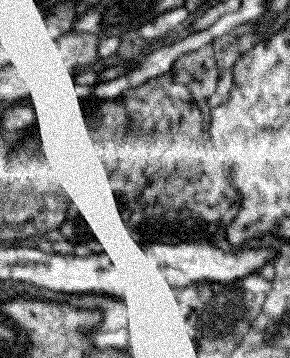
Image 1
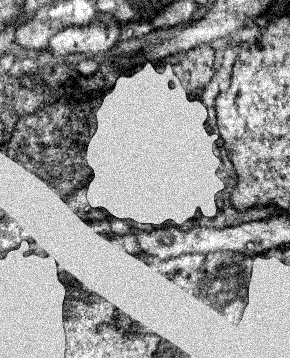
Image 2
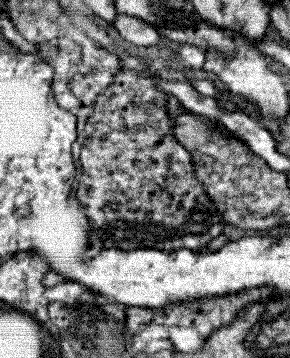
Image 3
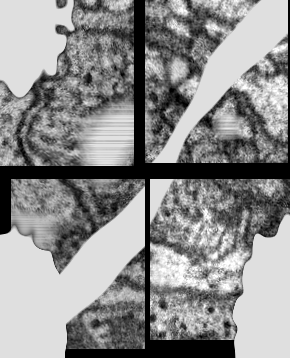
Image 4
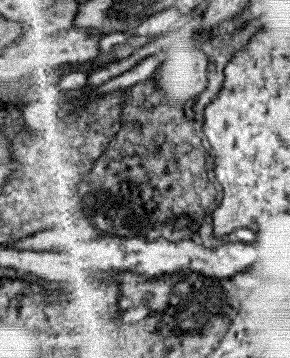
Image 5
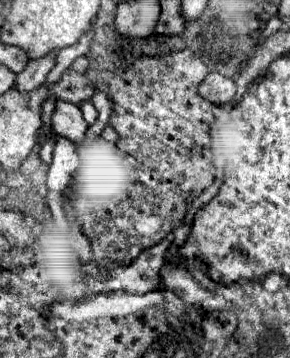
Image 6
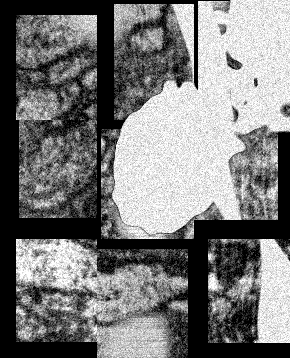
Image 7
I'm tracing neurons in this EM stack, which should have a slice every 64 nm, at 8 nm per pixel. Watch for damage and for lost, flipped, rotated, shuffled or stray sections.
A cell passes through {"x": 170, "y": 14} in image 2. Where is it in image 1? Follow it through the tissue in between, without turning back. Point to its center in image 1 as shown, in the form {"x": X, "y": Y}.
{"x": 165, "y": 23}

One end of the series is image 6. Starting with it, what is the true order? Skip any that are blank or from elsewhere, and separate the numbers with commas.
6, 4, 7, 3, 1, 5, 2

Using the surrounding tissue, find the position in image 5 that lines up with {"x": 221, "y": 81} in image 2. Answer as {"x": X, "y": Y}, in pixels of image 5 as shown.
{"x": 209, "y": 89}

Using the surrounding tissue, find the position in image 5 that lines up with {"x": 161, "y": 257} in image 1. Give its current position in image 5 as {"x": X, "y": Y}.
{"x": 139, "y": 255}

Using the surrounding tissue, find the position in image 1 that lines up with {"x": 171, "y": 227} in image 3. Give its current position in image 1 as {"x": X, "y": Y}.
{"x": 135, "y": 223}

